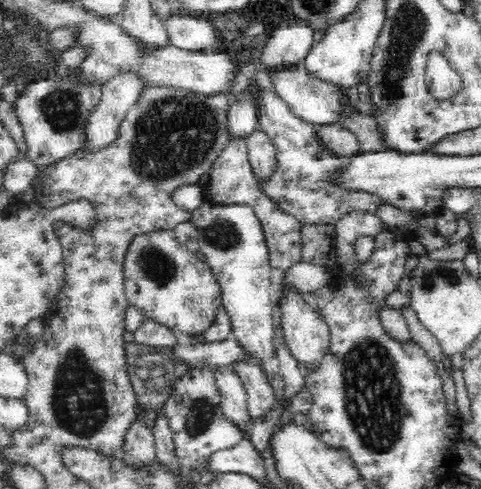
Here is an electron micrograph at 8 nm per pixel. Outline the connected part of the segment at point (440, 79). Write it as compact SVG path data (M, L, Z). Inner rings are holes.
M431 52L426 83L433 98L453 98L459 94L461 76L451 68L445 57L439 55L439 52Z

